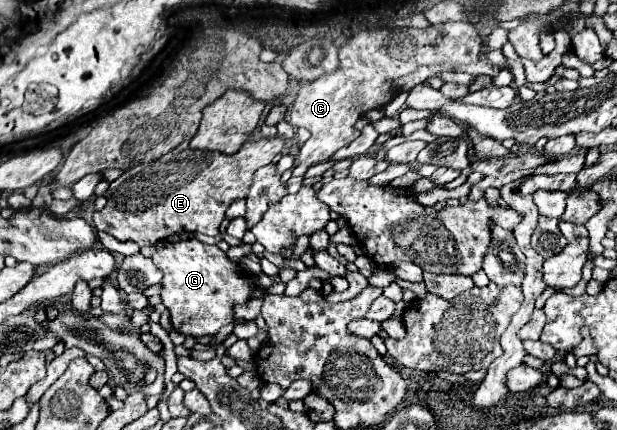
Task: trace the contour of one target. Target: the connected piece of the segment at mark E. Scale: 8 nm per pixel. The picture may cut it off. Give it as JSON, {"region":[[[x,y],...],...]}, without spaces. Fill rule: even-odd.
{"region":[[[284,138],[248,140],[234,156],[202,150],[172,150],[150,164],[138,164],[126,170],[118,180],[110,182],[106,192],[106,206],[92,216],[97,230],[110,234],[116,240],[138,242],[150,246],[172,234],[220,234],[220,222],[226,208],[236,198],[246,198],[252,174],[260,166],[274,160],[284,150]]]}

